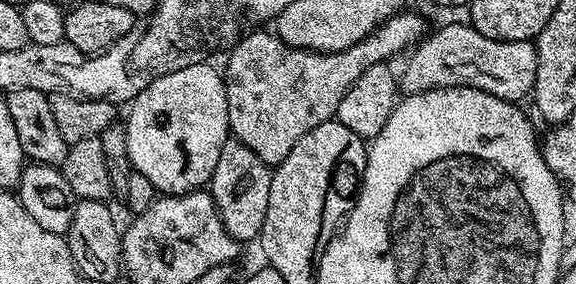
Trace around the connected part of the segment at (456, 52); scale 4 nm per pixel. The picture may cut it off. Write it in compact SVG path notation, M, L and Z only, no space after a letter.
M454 22L440 27L436 32L431 31L412 51L412 56L409 58L404 72L400 74L400 88L407 95L414 95L418 92L426 92L428 89L436 88L455 88L455 87L470 87L480 89L482 92L488 93L490 96L498 97L501 100L509 100L511 102L522 102L522 99L529 97L534 90L536 82L536 66L538 65L538 50L531 41L524 42L508 42L507 40L490 39L484 37L475 30L468 22Z

